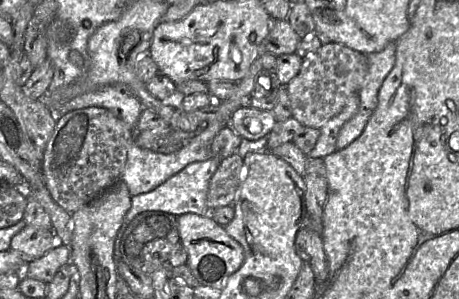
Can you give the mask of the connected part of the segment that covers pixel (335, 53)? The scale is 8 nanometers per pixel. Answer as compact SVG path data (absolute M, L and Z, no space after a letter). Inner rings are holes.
M323 42L317 51L302 58L298 74L285 86L292 117L305 127L320 129L342 111L352 95L359 93L367 72L366 54L337 42Z

